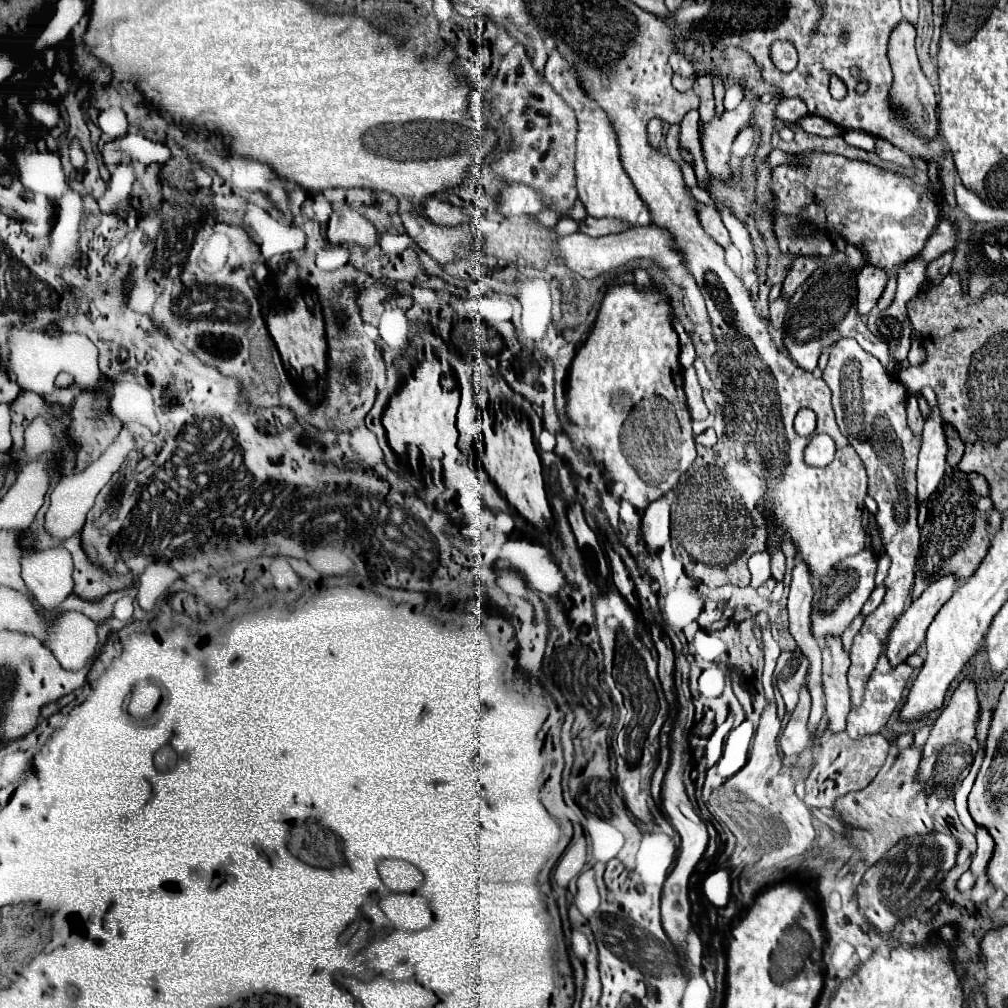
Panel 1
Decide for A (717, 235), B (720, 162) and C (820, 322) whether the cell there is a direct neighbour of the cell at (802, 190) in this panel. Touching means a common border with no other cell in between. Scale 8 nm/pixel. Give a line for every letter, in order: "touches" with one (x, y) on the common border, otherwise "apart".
A: apart
B: apart
C: touches (858, 251)

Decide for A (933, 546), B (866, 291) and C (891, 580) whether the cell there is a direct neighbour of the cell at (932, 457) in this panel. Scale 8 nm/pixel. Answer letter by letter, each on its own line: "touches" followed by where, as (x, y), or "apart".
A: touches (938, 485)
B: apart
C: touches (915, 470)

